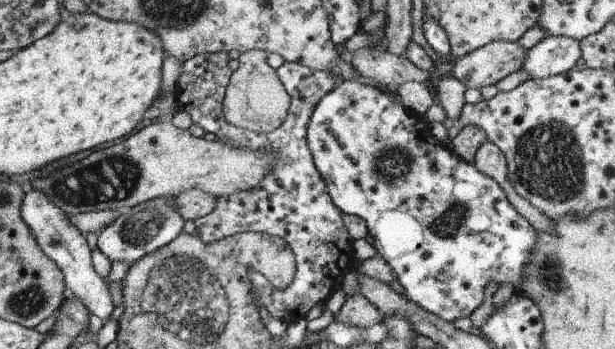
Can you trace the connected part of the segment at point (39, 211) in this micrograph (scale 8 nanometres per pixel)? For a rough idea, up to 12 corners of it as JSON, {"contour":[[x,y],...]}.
{"contour":[[37,189],[21,219],[66,293],[105,322],[114,308],[85,237]]}

